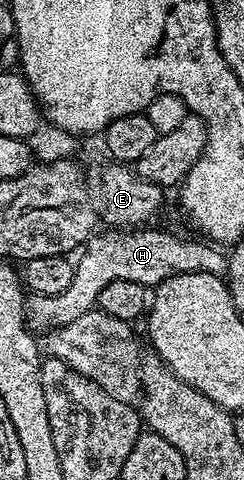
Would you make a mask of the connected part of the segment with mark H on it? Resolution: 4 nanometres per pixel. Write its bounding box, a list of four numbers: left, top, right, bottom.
[26,228,228,332]

